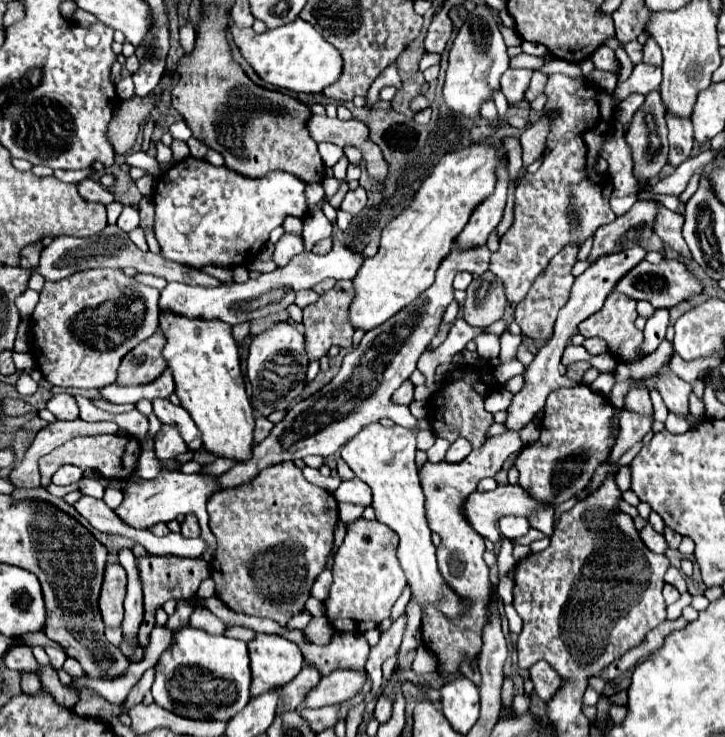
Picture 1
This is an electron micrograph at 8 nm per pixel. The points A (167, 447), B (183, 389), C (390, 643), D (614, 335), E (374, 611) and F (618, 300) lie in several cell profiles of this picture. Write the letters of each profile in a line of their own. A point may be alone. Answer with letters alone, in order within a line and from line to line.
A
B
C
D F
E

